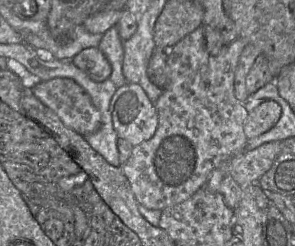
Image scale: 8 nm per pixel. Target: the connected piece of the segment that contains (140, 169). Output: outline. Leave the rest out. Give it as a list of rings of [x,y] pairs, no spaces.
[[[202,25],[168,50],[168,84],[155,103],[157,130],[152,138],[135,146],[128,161],[122,165],[140,205],[162,211],[187,200],[207,184],[210,174],[222,161],[229,161],[245,151],[248,138],[244,133],[244,121],[248,111],[244,103],[235,97],[234,79],[240,55],[247,44],[245,40],[237,38],[223,46],[218,55],[211,55],[206,49]]]

